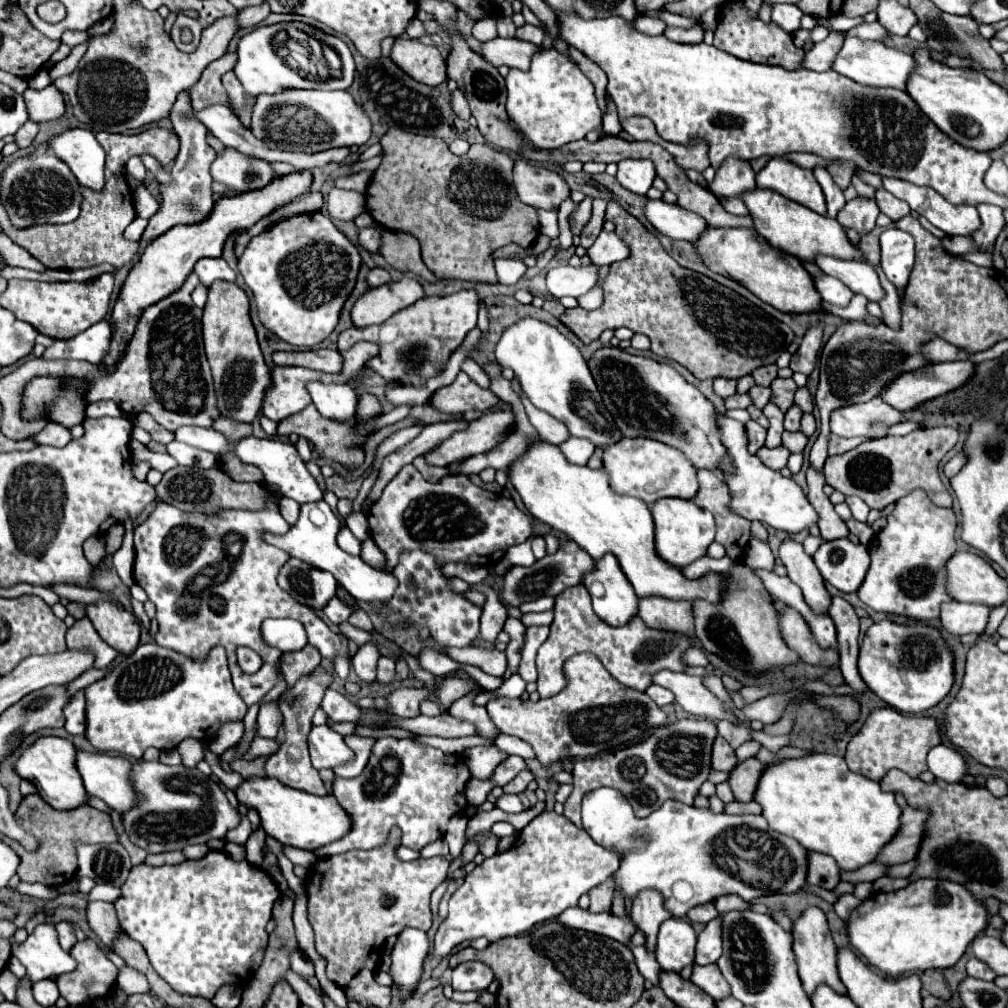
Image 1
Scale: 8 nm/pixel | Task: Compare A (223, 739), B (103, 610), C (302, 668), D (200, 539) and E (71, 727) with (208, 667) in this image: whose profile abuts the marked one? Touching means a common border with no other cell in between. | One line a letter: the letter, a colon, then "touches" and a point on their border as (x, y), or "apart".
A: touches (222, 725)
B: touches (133, 650)
C: apart
D: touches (203, 660)
E: touches (84, 712)

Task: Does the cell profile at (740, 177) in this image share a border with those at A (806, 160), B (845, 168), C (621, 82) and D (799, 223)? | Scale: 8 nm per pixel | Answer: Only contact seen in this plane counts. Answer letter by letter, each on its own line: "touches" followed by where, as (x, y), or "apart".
A: apart
B: apart
C: touches (733, 156)
D: touches (747, 192)

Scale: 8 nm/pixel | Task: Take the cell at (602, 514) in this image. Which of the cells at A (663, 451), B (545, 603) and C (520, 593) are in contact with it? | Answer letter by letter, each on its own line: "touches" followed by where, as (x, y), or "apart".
A: touches (622, 494)
B: apart
C: touches (582, 548)

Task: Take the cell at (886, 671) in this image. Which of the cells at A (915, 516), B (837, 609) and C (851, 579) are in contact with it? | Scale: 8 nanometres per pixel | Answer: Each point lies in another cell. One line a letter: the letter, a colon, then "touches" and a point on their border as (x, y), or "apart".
A: touches (919, 621)
B: touches (858, 671)
C: apart

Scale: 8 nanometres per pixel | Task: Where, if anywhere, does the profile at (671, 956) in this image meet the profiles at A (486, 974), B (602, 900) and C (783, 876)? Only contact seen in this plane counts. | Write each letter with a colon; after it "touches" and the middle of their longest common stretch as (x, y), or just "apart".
A: apart
B: apart
C: touches (678, 917)

